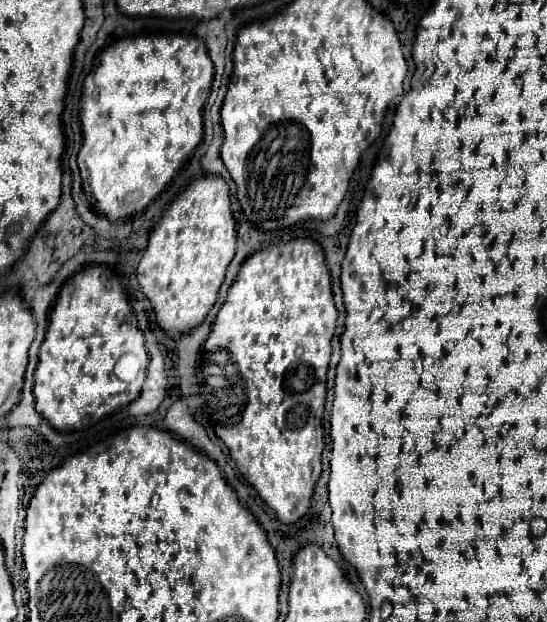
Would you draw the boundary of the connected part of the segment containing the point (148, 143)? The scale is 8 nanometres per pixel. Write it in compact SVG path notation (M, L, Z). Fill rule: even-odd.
M182 34L128 36L128 38L122 38L122 40L116 40L100 52L100 62L86 76L82 98L80 98L80 124L82 124L84 142L82 142L82 148L78 152L78 168L80 168L80 174L82 174L82 190L86 194L86 200L92 204L92 208L98 214L110 218L112 222L116 222L120 218L130 218L130 216L142 212L162 192L162 188L174 178L178 168L192 156L192 150L202 140L202 108L204 108L206 98L210 94L212 78L214 78L214 66L212 66L212 60L208 56L206 42L202 38L198 39L194 36Z

